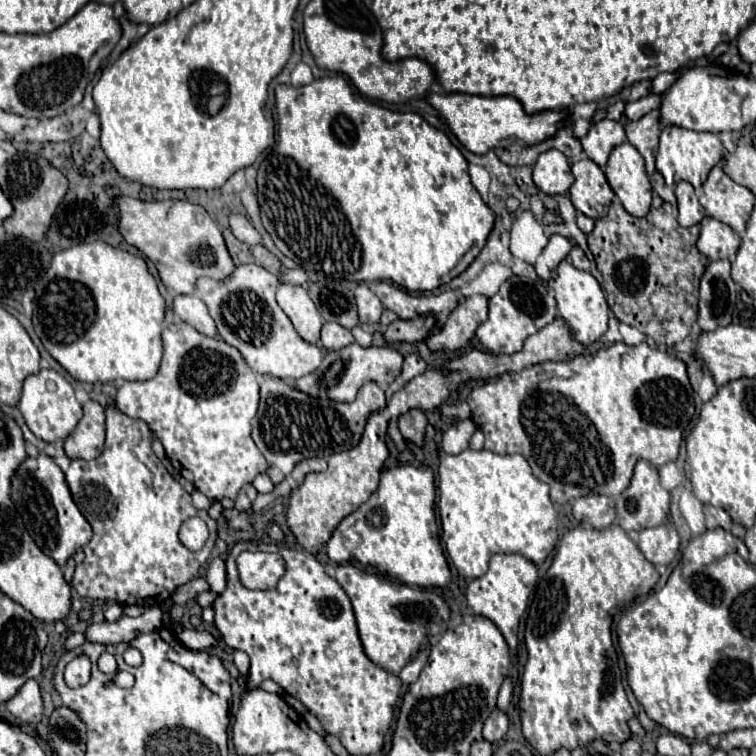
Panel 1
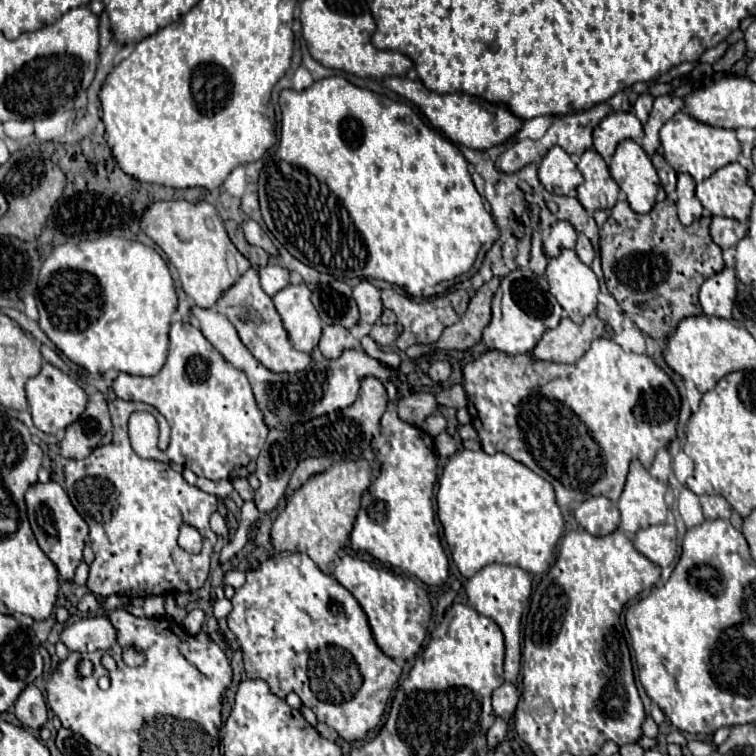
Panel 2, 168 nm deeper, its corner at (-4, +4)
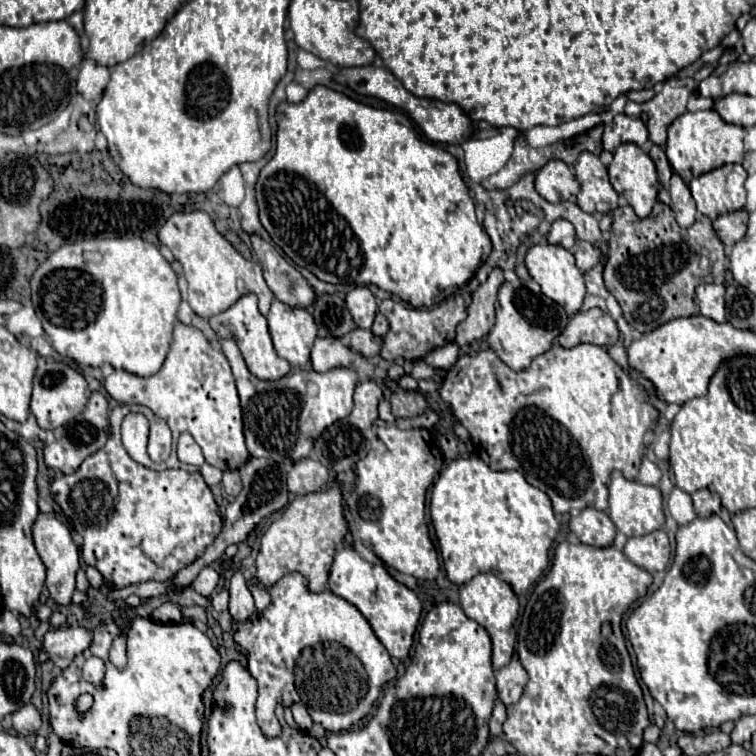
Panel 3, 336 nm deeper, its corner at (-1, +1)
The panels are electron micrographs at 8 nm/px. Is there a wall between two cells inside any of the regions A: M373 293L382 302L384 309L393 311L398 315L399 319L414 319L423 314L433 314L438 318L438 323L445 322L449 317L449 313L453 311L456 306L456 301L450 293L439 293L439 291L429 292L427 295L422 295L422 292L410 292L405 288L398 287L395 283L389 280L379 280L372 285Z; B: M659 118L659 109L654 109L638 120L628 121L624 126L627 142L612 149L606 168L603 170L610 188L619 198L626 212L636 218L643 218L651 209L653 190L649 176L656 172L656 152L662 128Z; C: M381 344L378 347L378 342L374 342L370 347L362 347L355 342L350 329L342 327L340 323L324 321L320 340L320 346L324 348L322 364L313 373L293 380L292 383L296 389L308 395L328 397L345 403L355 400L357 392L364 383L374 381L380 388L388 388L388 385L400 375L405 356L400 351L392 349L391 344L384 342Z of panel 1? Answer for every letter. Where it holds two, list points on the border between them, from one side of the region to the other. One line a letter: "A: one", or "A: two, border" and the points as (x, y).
A: one
B: two, border (627, 142), (643, 158), (644, 170), (648, 176)
C: two, border (354, 342), (336, 350), (327, 349), (324, 351)

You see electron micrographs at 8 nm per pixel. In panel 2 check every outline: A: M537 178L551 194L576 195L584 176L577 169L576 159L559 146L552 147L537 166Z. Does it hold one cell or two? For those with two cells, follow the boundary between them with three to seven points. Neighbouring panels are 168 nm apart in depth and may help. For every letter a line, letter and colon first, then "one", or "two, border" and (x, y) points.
A: one

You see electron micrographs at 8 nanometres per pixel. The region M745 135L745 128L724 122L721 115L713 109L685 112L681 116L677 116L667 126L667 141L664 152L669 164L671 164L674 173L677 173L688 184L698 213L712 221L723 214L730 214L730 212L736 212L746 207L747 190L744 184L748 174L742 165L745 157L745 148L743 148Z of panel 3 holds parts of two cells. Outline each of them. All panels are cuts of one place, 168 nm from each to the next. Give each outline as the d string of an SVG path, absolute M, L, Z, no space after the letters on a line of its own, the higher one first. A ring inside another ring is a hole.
M713 109L688 111L677 116L667 126L664 152L674 173L689 184L693 178L699 178L725 164L742 164L745 157L745 148L743 148L745 135L745 128L724 122L721 115Z
M725 164L725 166L711 170L711 172L699 176L699 178L693 178L688 186L696 203L698 213L715 221L723 214L730 214L730 212L736 212L746 207L747 190L744 184L747 175L742 164Z

